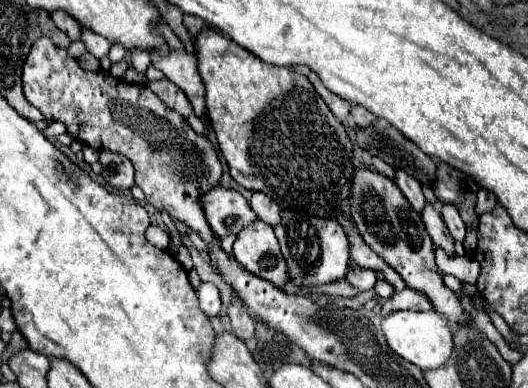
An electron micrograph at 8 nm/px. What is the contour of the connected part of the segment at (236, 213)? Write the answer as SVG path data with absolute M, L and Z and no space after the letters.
M216 186L214 190L202 196L202 204L210 228L220 238L228 234L238 234L244 226L258 220L248 200L236 190Z

